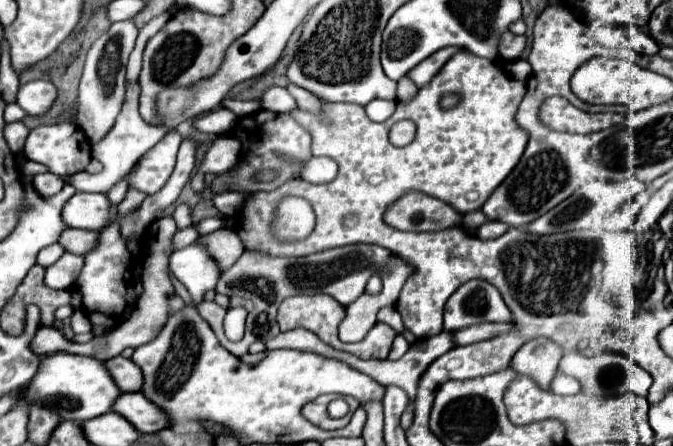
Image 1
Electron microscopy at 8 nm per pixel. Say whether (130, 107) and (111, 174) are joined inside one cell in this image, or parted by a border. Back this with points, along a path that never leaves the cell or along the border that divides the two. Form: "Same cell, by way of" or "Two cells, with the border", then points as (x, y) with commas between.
Same cell, by way of (112, 148)

